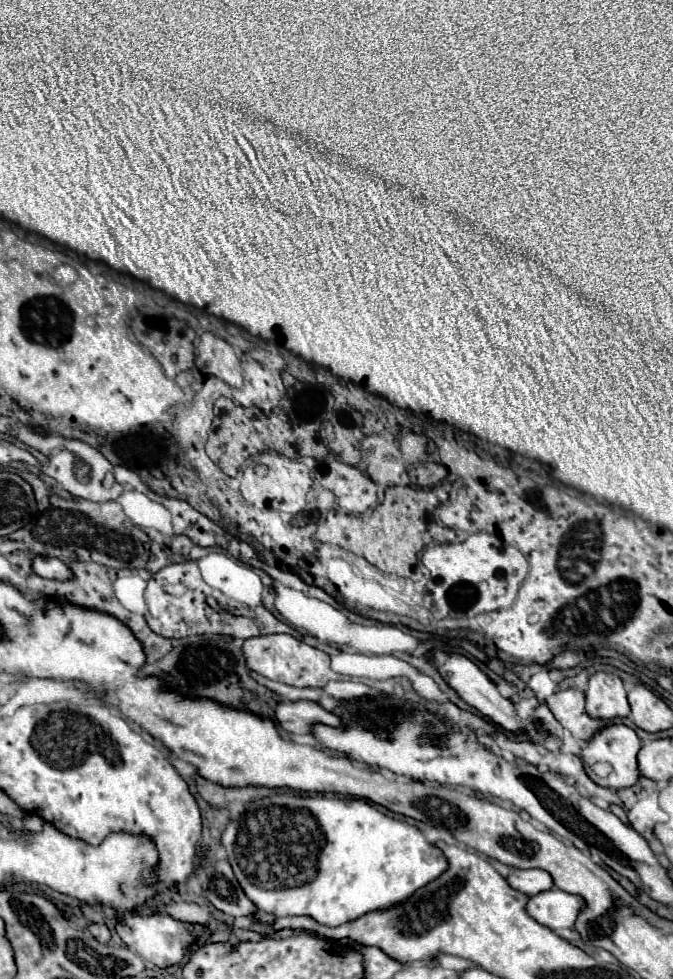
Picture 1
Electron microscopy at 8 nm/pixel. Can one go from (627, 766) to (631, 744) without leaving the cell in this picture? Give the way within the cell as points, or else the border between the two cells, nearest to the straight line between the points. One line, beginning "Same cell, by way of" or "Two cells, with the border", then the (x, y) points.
Same cell, by way of (627, 755)

